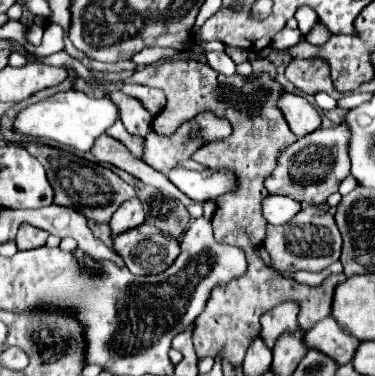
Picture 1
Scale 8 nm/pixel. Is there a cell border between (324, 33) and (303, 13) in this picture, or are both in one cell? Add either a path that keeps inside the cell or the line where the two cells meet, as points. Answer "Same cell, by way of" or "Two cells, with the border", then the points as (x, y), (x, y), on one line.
Two cells, with the border (304, 37), (312, 30), (315, 24), (319, 21)

